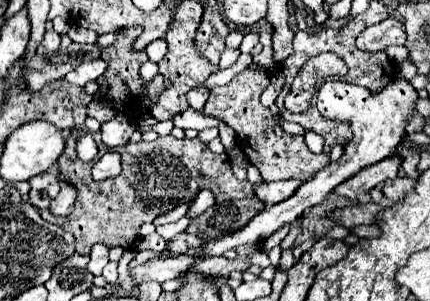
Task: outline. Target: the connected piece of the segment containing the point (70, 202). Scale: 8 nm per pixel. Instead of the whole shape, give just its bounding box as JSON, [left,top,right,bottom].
[50,181,76,217]

